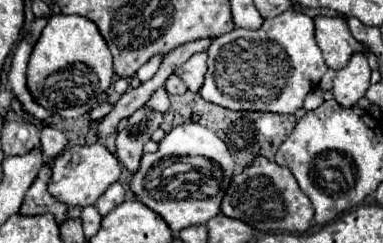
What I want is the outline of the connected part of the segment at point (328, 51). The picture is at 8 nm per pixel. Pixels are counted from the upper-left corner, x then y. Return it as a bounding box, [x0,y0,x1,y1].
[313,17,365,69]

